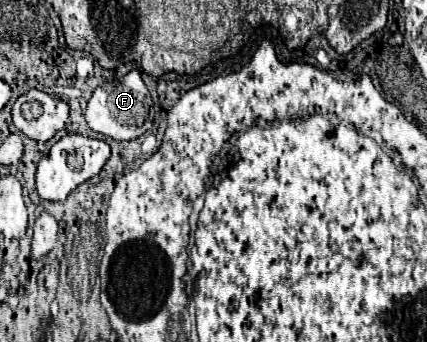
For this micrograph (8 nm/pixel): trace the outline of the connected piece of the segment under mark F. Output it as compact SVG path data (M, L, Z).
M134 69L128 75L124 75L122 79L102 83L100 87L96 87L92 93L92 99L88 101L84 115L86 115L86 121L92 131L102 133L110 139L122 141L122 139L138 139L152 127L152 121L148 121L150 107L152 107L150 91L146 89L140 73Z

